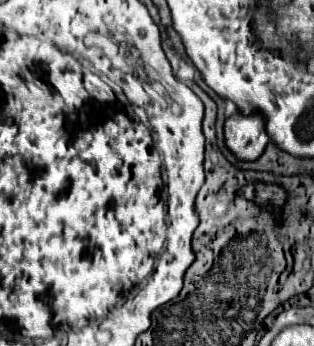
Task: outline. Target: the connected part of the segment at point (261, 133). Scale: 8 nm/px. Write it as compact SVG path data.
M234 111L224 125L224 135L228 149L242 161L258 159L270 141L266 135L266 119L264 115L258 115L258 111L252 115Z

